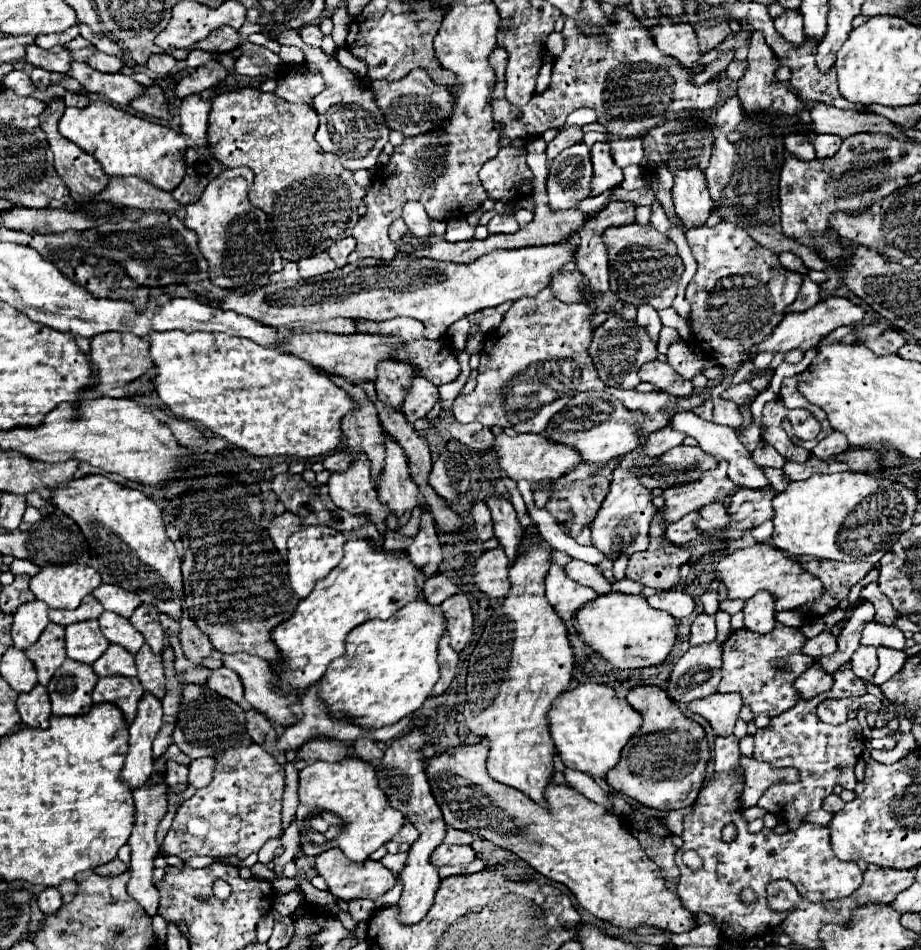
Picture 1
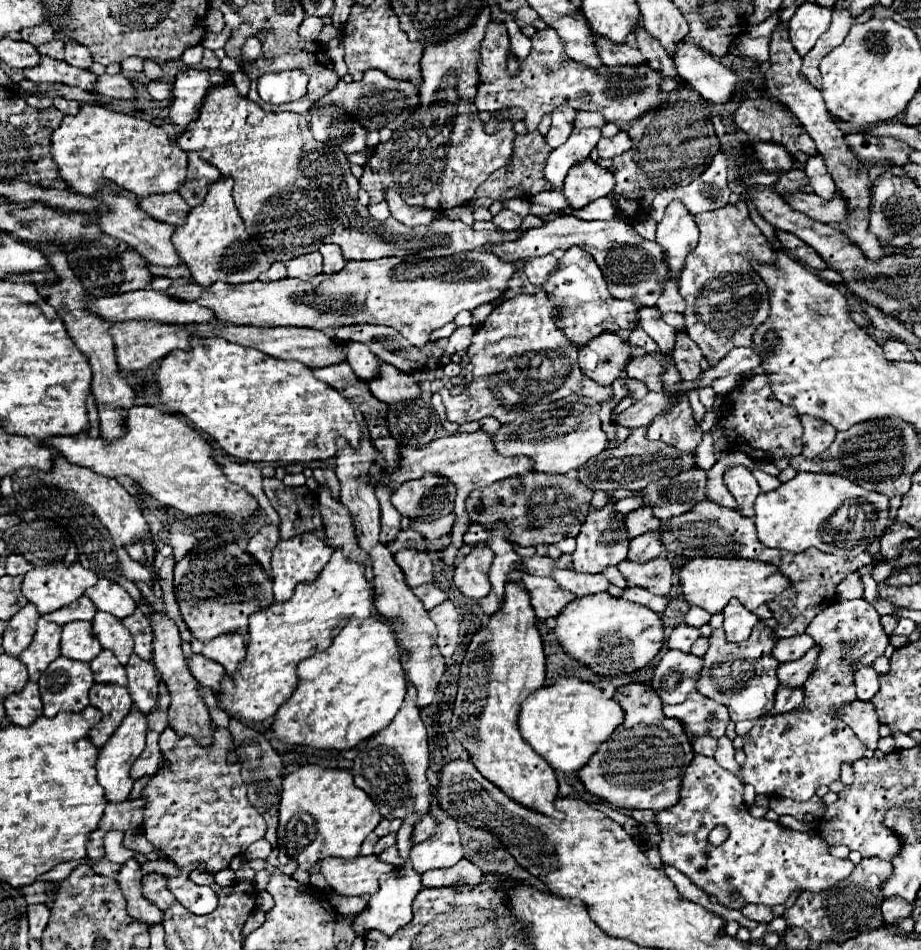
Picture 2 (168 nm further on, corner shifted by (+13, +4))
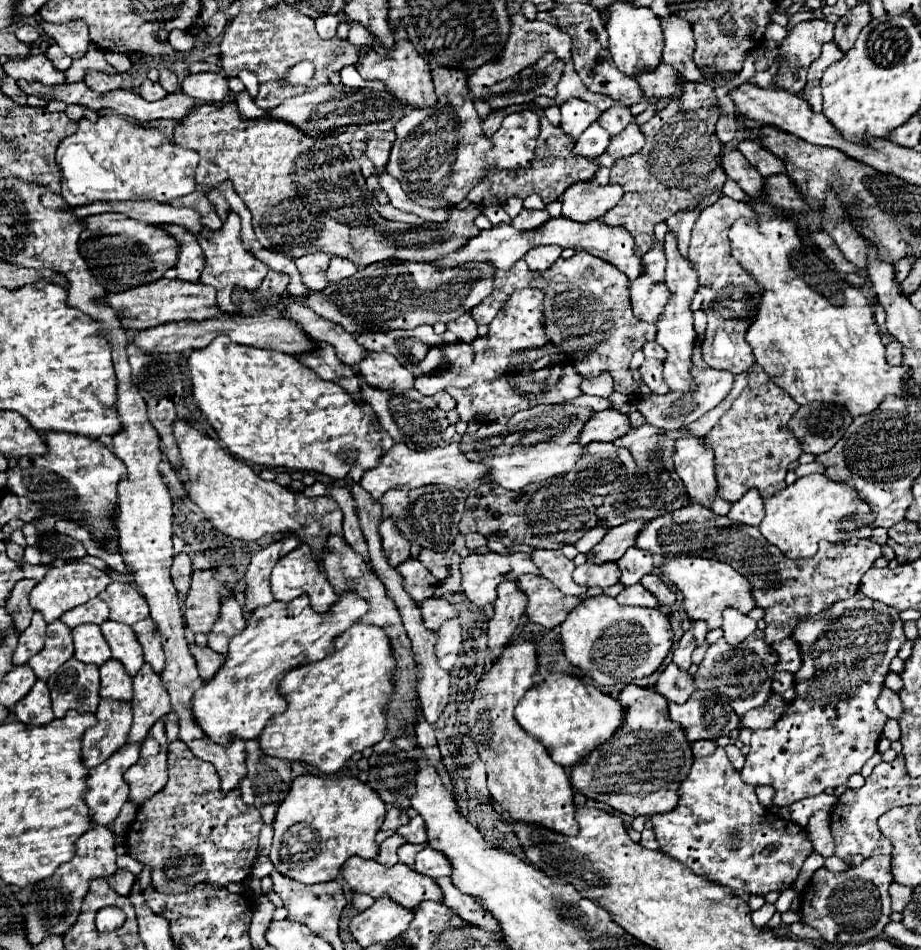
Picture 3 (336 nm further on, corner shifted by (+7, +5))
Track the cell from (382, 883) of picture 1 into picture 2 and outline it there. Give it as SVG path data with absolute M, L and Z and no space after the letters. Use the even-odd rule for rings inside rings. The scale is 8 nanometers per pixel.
M357 856L353 860L325 858L319 862L319 868L327 884L343 896L373 894L379 888L381 874L397 872L397 866L381 862L377 856Z

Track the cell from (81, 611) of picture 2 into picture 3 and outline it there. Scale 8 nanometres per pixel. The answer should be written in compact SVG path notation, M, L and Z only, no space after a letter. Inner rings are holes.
M99 597L75 607L75 609L69 609L67 613L61 615L61 621L67 625L67 627L77 627L77 625L83 625L83 623L97 623L101 625L105 619L109 619L109 607L105 601L101 601Z

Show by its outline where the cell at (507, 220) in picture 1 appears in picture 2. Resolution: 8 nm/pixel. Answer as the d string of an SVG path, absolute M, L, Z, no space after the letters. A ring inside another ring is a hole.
M501 210L497 216L493 216L493 224L499 228L499 230L505 230L505 232L513 232L513 230L519 230L521 228L521 222L523 218L511 210Z

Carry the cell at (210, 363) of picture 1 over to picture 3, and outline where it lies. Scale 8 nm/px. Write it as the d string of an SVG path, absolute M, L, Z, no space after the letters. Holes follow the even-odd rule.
M217 337L205 349L197 349L189 355L187 369L195 405L217 431L225 447L239 459L267 467L317 471L331 479L343 479L353 465L371 469L383 455L381 437L375 429L375 413L367 405L355 405L345 389L319 379L293 355L279 355L267 349L237 345L227 337Z

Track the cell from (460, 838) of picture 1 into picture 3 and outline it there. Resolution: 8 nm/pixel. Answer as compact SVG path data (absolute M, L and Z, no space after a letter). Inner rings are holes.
M413 815L411 821L399 827L399 835L403 835L409 843L427 843L427 827L421 815Z

